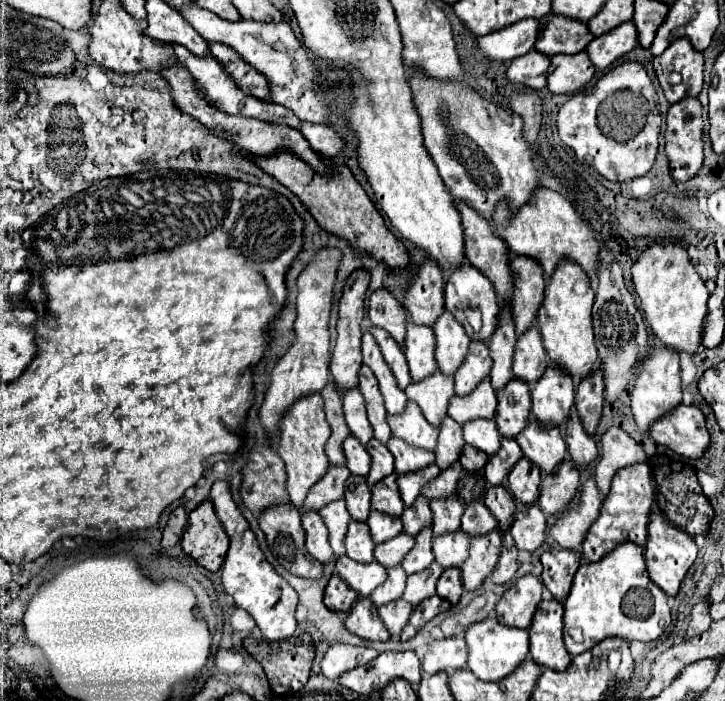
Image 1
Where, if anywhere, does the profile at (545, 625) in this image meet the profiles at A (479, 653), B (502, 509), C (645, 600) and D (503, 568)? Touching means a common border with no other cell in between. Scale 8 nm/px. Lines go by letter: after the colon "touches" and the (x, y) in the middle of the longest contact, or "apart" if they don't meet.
A: touches (529, 641)
B: apart
C: touches (562, 632)
D: apart

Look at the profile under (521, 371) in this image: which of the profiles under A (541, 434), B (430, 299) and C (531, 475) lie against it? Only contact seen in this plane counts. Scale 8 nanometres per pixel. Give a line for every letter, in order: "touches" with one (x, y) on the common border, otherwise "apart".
A: apart
B: apart
C: apart

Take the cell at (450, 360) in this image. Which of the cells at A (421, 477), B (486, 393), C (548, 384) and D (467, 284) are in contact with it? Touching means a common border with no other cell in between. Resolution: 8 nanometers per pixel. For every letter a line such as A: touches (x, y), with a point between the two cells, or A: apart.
A: apart
B: apart
C: apart
D: touches (461, 323)

